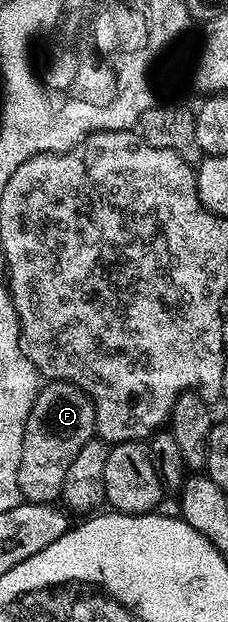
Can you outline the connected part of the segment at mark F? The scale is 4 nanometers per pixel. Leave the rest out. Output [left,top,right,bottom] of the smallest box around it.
[17,381,97,503]

